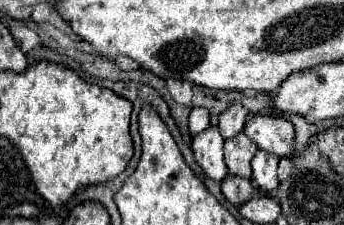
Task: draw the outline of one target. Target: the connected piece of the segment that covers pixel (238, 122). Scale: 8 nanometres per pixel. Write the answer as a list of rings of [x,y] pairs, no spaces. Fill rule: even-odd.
[[[233,104],[229,110],[225,110],[219,116],[219,130],[225,140],[235,138],[239,132],[243,132],[247,122],[247,110],[241,104]]]

